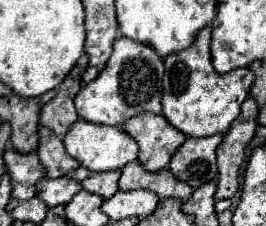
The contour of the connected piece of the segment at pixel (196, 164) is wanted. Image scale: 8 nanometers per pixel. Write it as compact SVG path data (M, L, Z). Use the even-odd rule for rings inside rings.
M223 134L207 138L187 138L169 162L169 170L175 178L183 180L191 188L199 188L217 176L215 150L221 144Z

